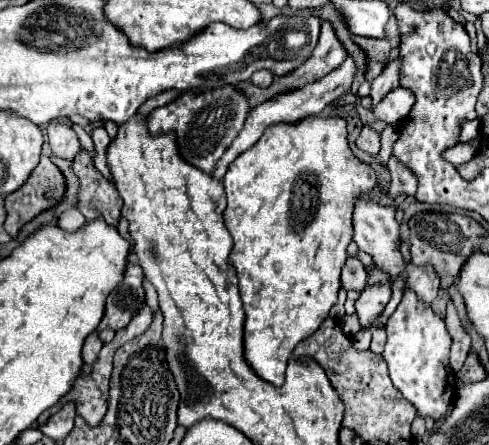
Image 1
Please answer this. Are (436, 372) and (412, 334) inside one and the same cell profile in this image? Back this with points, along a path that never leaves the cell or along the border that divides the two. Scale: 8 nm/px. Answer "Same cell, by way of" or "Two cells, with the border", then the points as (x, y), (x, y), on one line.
Same cell, by way of (423, 377), (409, 367)

